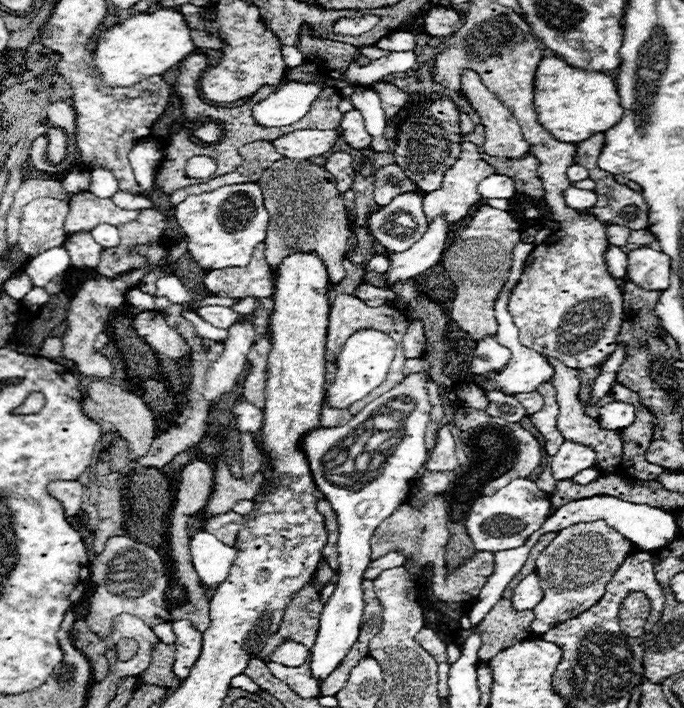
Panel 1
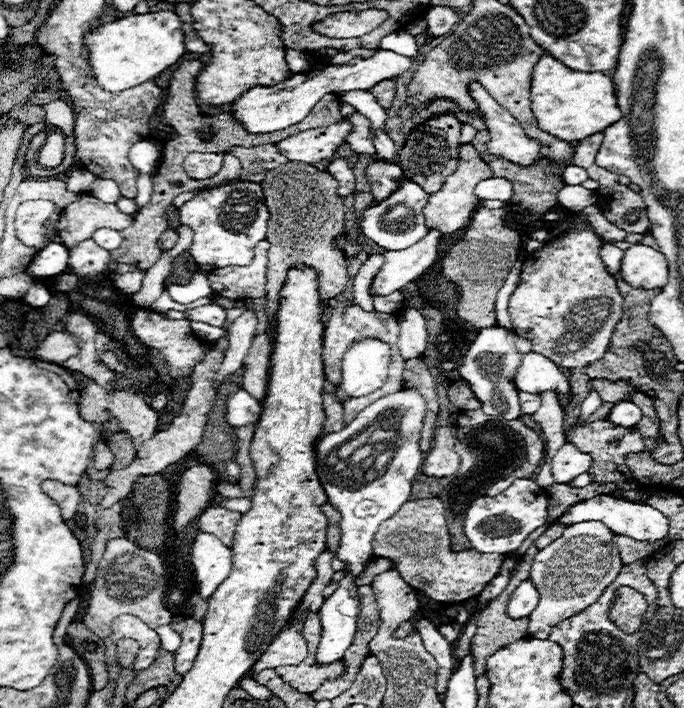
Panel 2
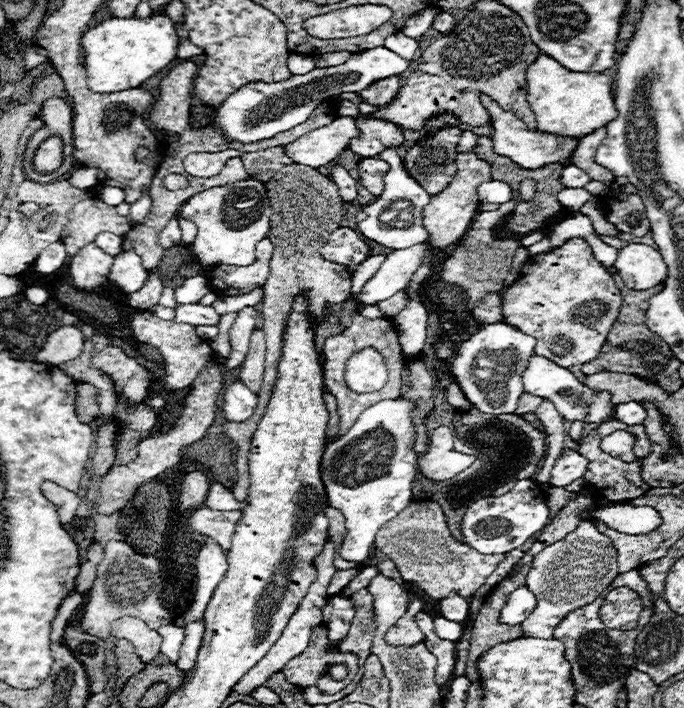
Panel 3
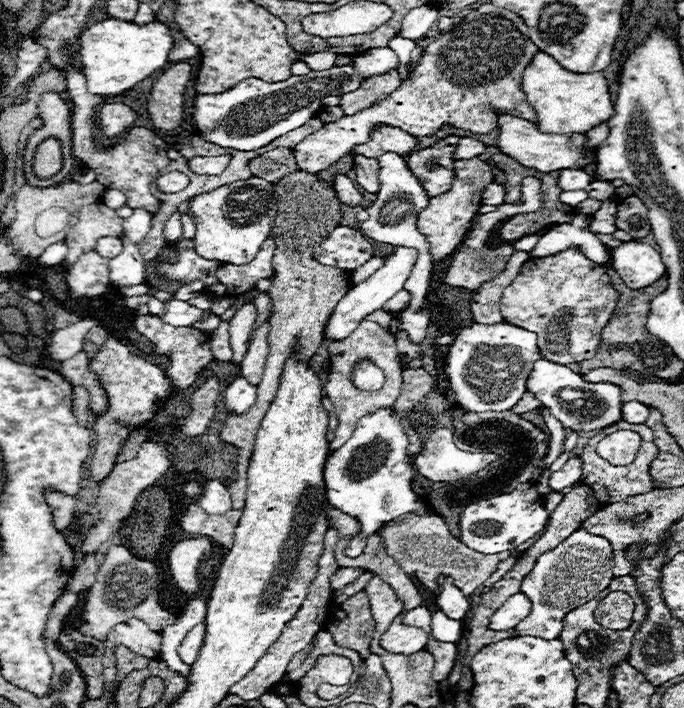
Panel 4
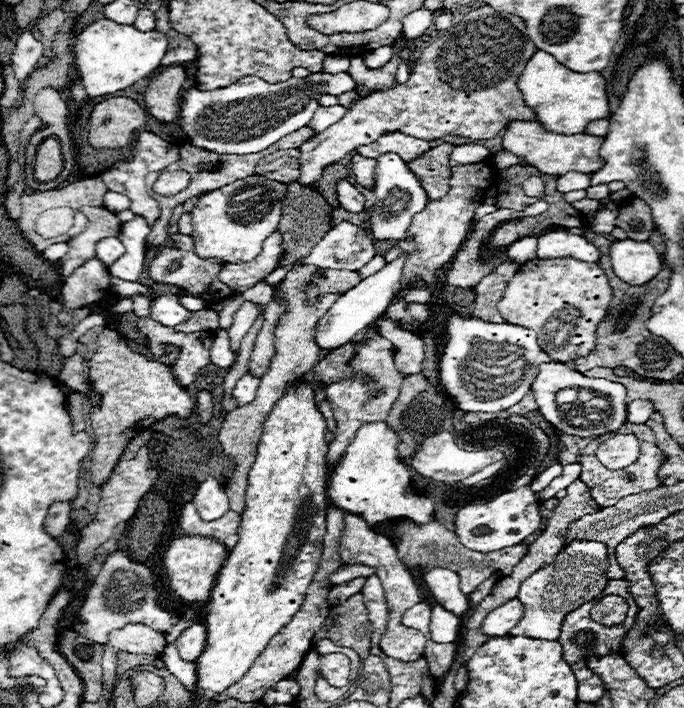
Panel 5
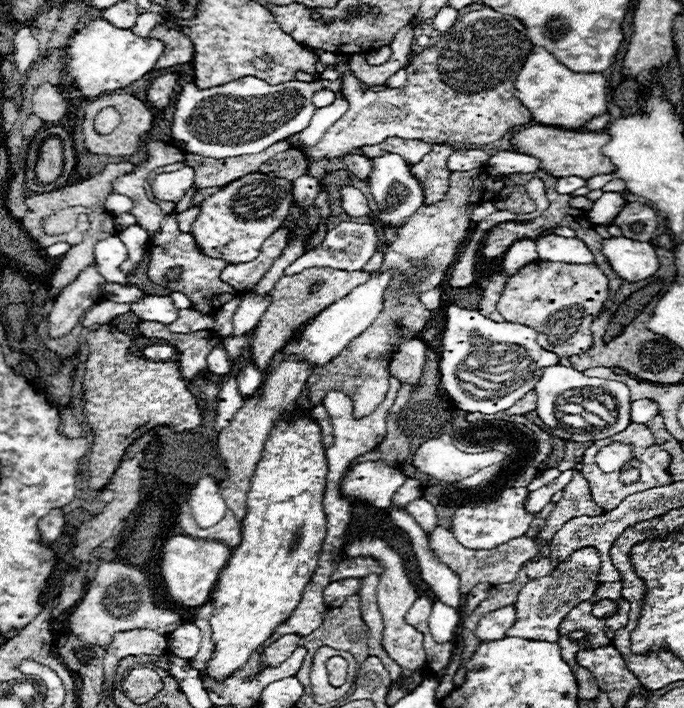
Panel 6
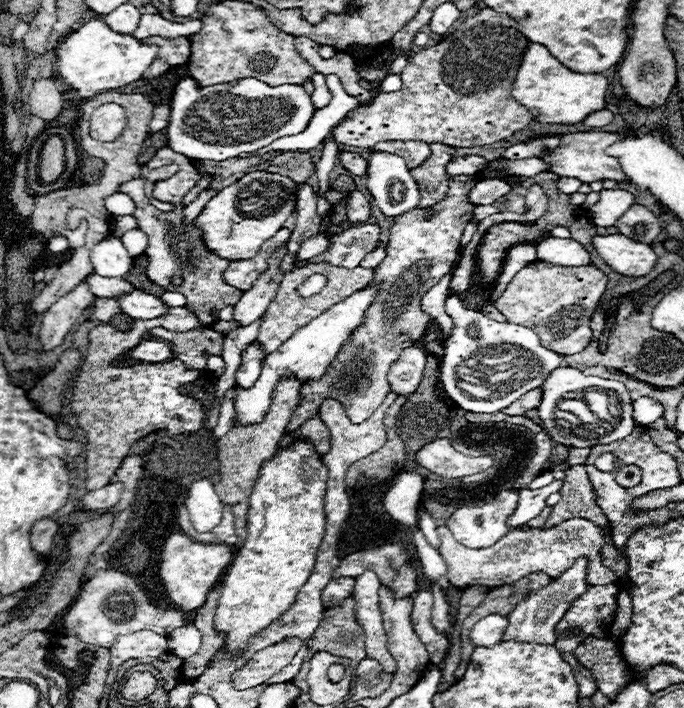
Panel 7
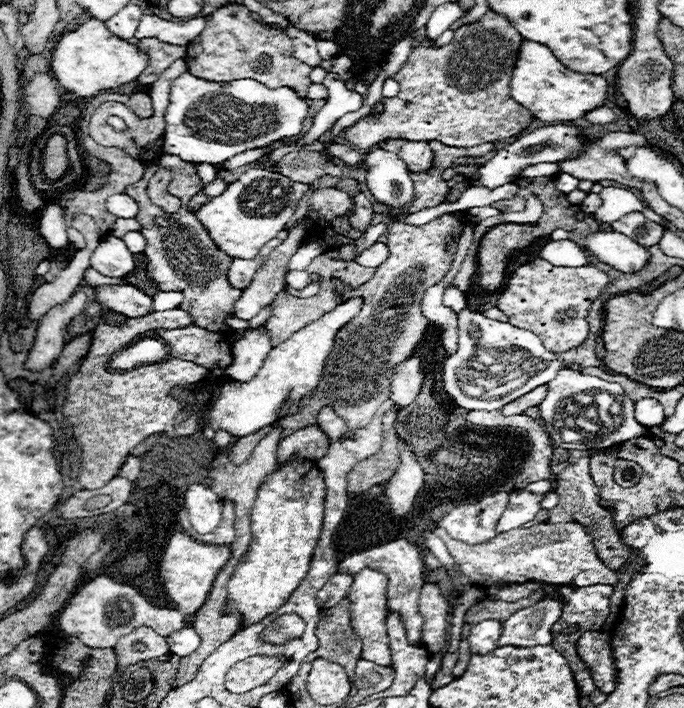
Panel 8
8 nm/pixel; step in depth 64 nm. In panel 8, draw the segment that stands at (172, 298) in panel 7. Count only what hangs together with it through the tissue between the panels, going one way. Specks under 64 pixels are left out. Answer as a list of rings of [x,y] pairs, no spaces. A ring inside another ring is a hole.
[[[158,292],[154,296],[154,310],[170,310],[170,308],[178,308],[180,302],[184,300],[184,296],[180,292]]]

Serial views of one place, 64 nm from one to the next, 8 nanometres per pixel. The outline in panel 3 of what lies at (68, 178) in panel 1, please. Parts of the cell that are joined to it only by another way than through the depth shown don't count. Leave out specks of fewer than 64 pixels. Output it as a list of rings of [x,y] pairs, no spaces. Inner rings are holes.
[[[78,168],[72,172],[70,180],[68,180],[74,188],[80,188],[80,190],[86,190],[86,188],[92,188],[98,178],[96,178],[96,172],[92,172],[92,168]]]

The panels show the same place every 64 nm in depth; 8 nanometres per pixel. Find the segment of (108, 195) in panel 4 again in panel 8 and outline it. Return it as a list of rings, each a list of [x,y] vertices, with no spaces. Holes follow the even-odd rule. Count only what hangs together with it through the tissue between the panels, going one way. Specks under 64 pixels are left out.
[[[116,194],[116,196],[110,196],[106,200],[106,208],[116,216],[116,218],[136,218],[138,214],[138,204],[128,198],[126,194]]]

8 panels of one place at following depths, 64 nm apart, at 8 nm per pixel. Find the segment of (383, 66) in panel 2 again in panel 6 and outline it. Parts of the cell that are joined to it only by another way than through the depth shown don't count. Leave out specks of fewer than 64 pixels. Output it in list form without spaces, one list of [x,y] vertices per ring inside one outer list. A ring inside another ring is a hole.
[[[382,46],[382,48],[366,54],[366,62],[368,62],[370,66],[380,66],[380,64],[384,64],[388,58],[390,58],[390,48],[388,48],[388,46]],[[244,76],[224,86],[200,90],[192,82],[184,84],[176,96],[172,138],[174,146],[184,152],[196,152],[212,158],[234,158],[244,154],[256,154],[266,150],[278,140],[302,132],[316,108],[312,96],[316,90],[328,88],[332,92],[342,92],[342,78],[324,80],[316,78],[312,82],[290,80],[272,86],[256,76]]]

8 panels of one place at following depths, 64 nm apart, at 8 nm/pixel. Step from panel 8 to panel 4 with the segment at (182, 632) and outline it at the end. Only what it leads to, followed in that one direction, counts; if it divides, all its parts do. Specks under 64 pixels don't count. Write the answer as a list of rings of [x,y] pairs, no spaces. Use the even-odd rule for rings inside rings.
[[[200,622],[200,624],[196,624],[194,628],[190,628],[190,630],[188,630],[186,638],[182,640],[182,644],[180,644],[180,648],[178,648],[180,660],[182,660],[184,664],[192,666],[192,664],[196,662],[198,652],[200,652],[200,648],[202,648],[204,634],[206,634],[206,626],[204,626],[202,622]]]

